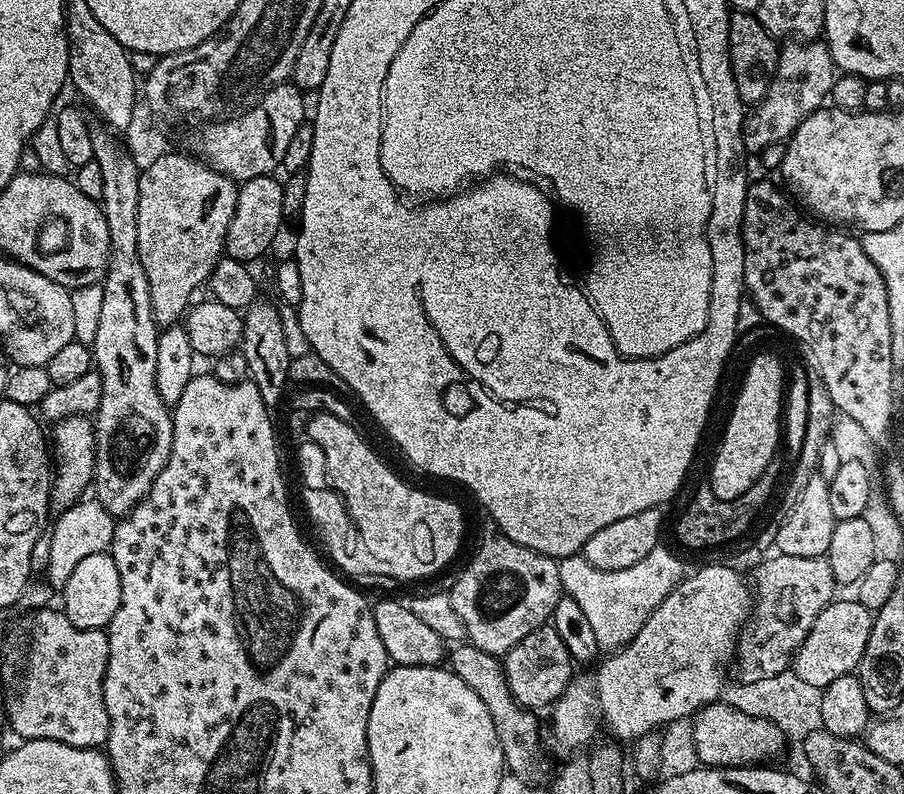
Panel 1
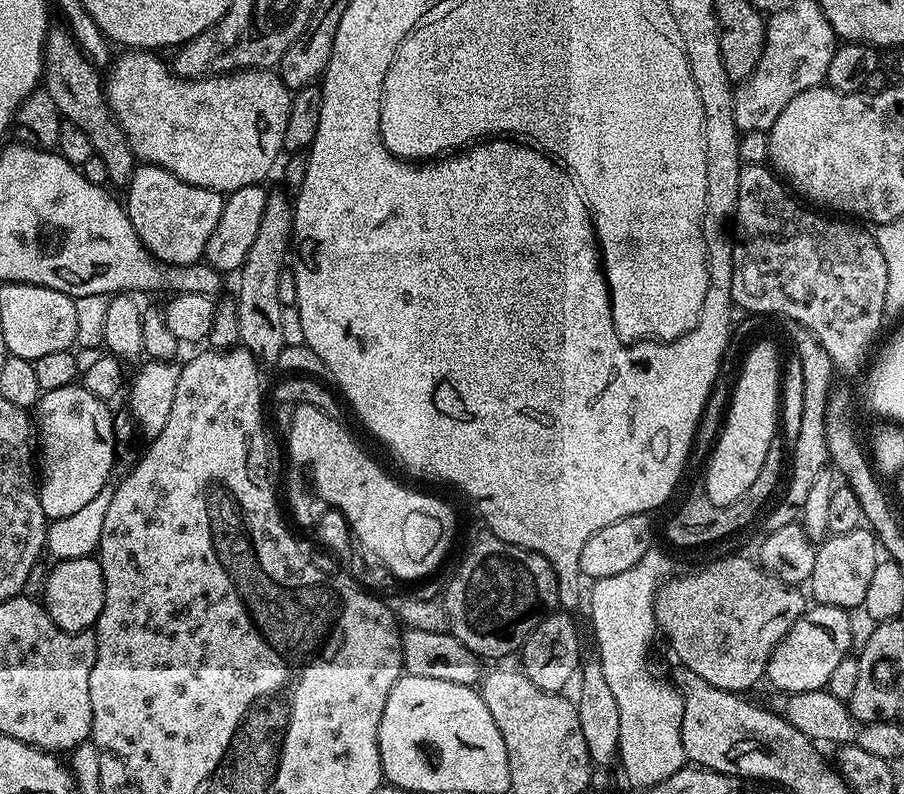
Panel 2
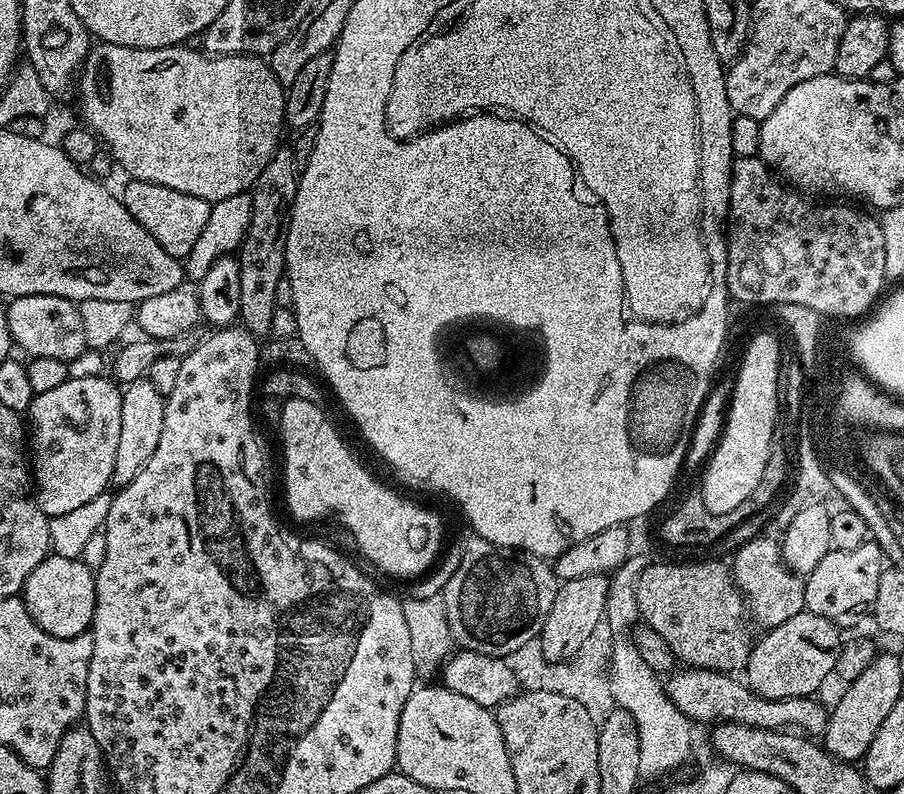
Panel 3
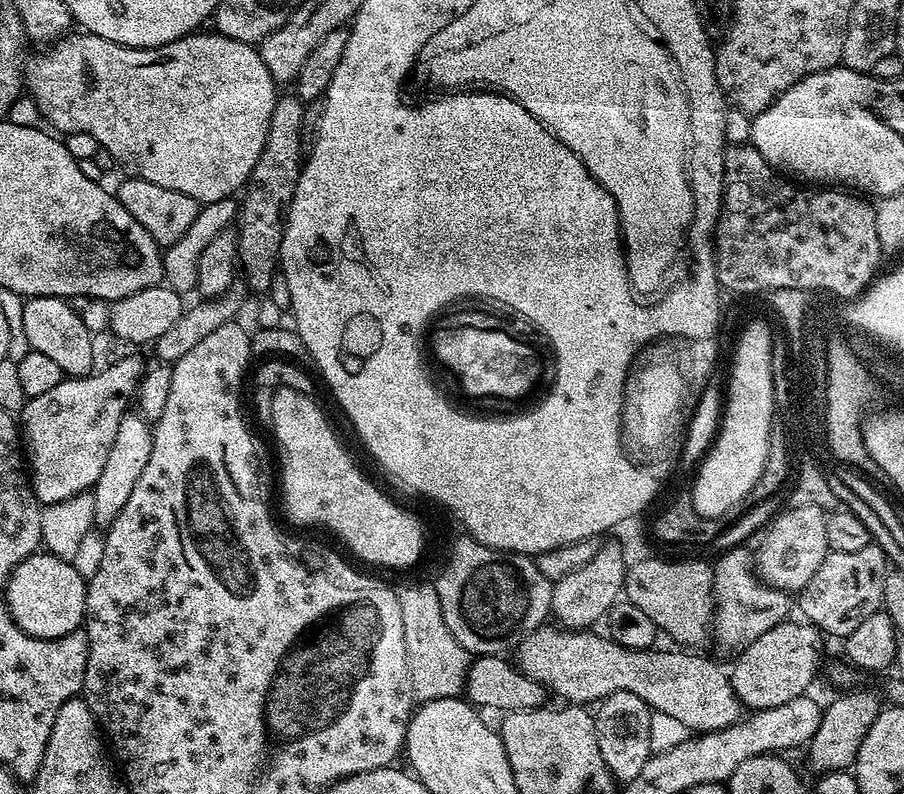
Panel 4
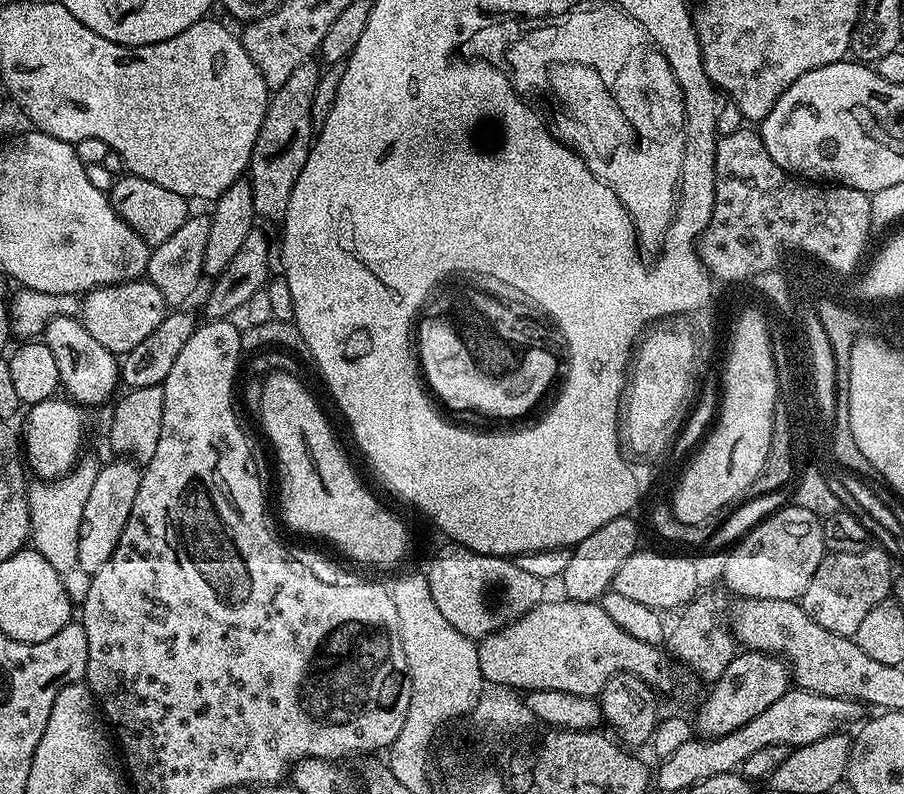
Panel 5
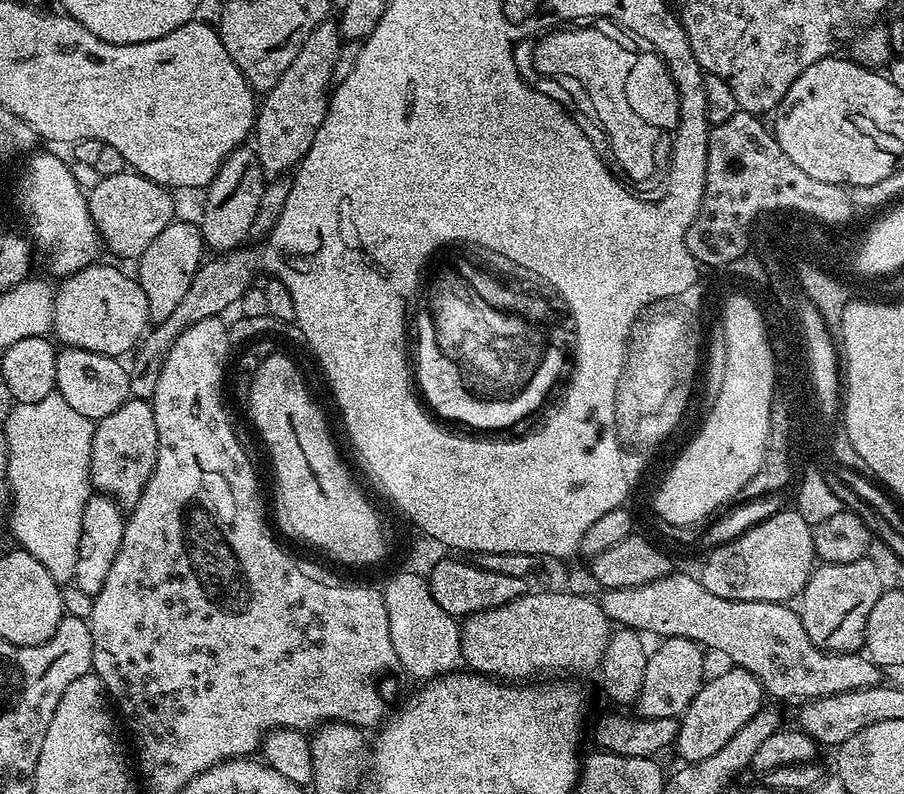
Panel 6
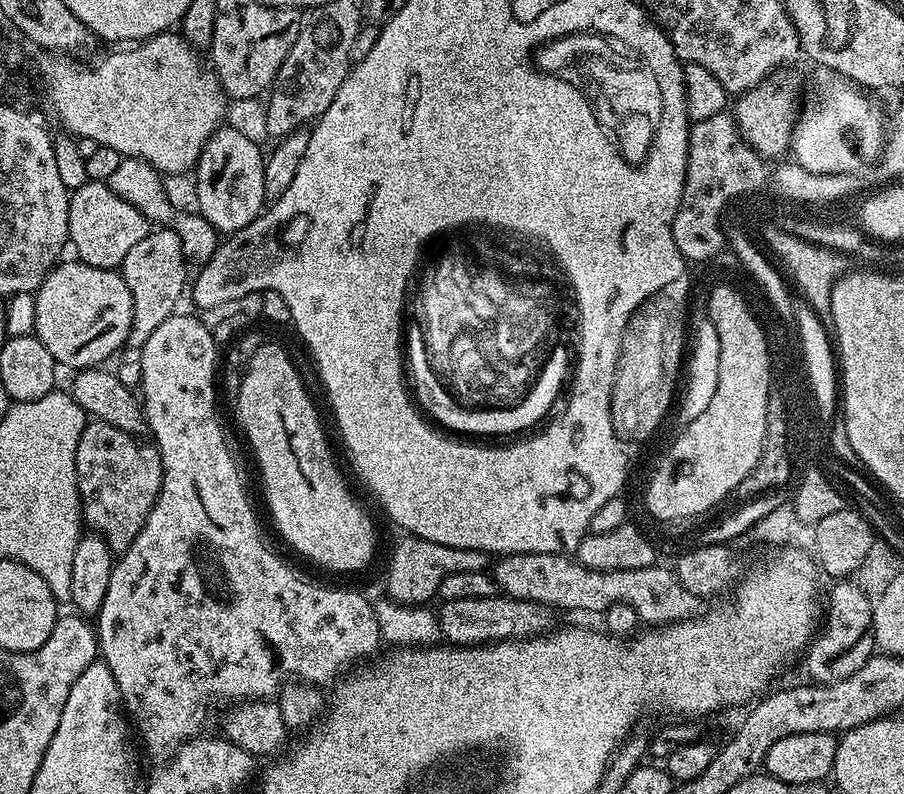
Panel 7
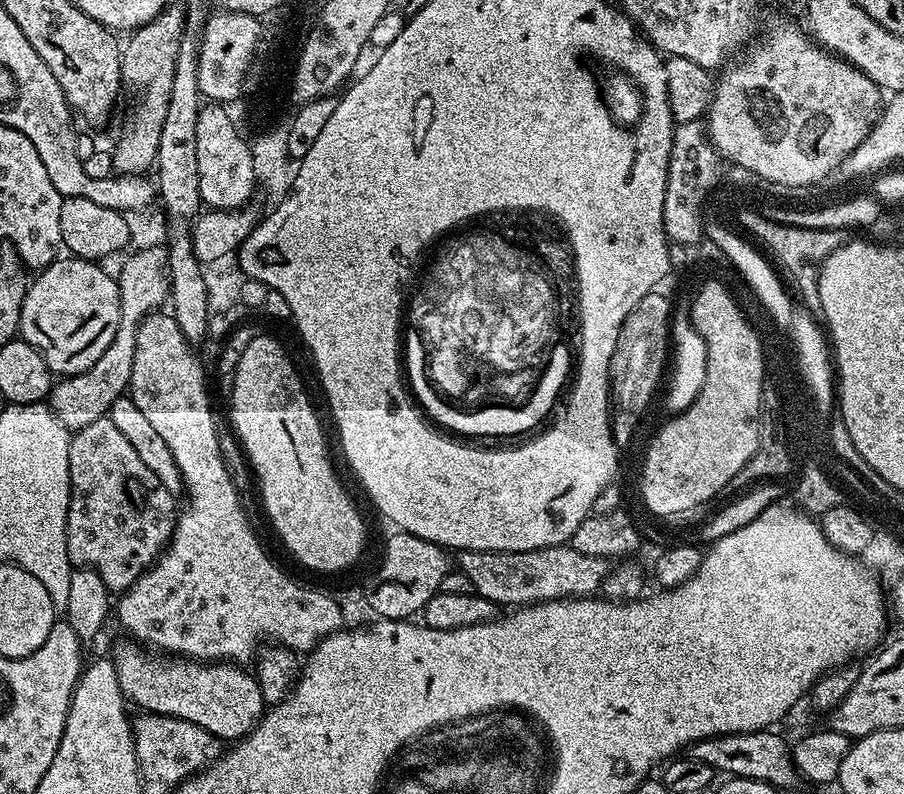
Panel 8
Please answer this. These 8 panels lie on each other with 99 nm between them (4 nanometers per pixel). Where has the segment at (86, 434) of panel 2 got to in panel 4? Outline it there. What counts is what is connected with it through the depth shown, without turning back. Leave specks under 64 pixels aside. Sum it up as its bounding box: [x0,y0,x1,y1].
[22,356,146,505]

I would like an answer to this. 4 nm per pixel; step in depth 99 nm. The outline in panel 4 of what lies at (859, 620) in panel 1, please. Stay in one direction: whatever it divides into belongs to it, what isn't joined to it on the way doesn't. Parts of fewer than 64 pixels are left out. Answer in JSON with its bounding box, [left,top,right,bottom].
[730,622,822,710]

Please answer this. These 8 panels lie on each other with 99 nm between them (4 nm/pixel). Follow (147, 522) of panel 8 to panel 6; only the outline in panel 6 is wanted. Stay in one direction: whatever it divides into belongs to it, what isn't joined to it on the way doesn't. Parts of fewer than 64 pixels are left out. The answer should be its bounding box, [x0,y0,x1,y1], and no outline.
[90,398,158,509]

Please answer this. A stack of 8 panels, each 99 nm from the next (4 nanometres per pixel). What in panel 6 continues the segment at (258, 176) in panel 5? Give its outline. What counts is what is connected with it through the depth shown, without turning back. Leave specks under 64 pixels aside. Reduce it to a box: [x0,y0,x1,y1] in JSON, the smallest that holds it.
[254,18,341,178]

